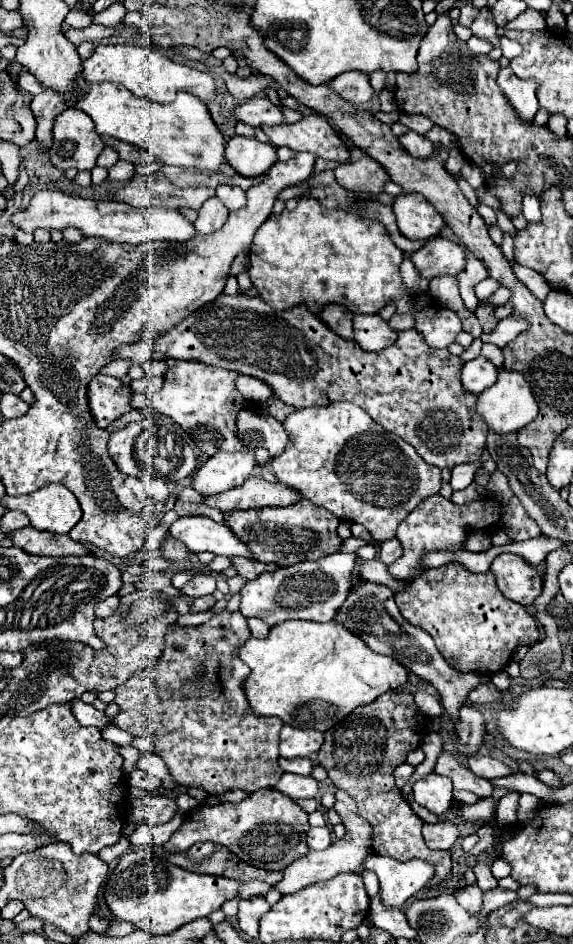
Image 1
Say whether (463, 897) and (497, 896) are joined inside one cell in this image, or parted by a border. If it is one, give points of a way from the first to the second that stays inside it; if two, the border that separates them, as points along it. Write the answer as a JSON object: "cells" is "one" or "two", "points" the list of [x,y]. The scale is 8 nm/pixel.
{"cells":"two","points":[[477,914],[478,911],[480,911],[480,909],[482,908],[483,891]]}

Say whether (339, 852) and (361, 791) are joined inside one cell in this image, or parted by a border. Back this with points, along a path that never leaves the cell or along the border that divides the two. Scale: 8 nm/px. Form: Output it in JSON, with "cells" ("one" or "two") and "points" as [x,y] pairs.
{"cells":"two","points":[[333,788],[344,790],[349,796],[352,796],[356,800],[359,814],[373,827],[372,849],[374,855]]}

